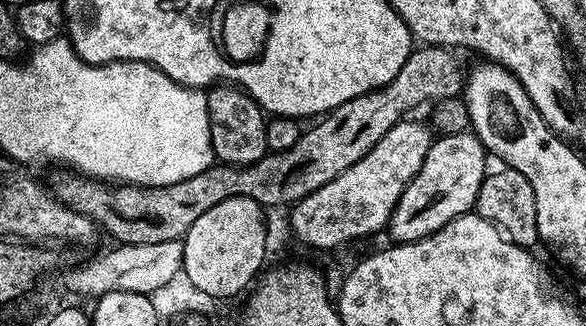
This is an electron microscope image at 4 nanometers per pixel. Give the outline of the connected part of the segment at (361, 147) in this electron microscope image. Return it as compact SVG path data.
M423 45L405 59L405 67L397 71L395 79L379 89L341 103L322 119L316 120L311 130L300 132L297 143L289 151L268 152L253 165L240 167L212 163L201 175L193 175L181 183L170 182L165 187L147 189L142 183L125 185L96 181L74 171L59 171L53 184L55 198L73 211L91 218L100 230L120 245L133 243L169 243L185 237L193 223L205 211L234 196L247 196L262 207L269 205L296 205L305 195L313 195L317 187L325 187L329 179L337 179L341 171L353 167L357 159L369 155L385 131L404 120L418 105L426 101L440 103L459 97L465 84L465 65L454 57L450 48Z

